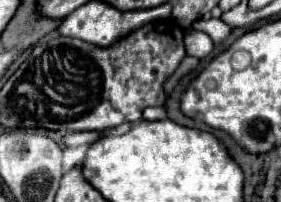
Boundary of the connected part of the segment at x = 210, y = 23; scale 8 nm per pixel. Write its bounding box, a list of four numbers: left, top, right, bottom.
[193,18,231,42]

